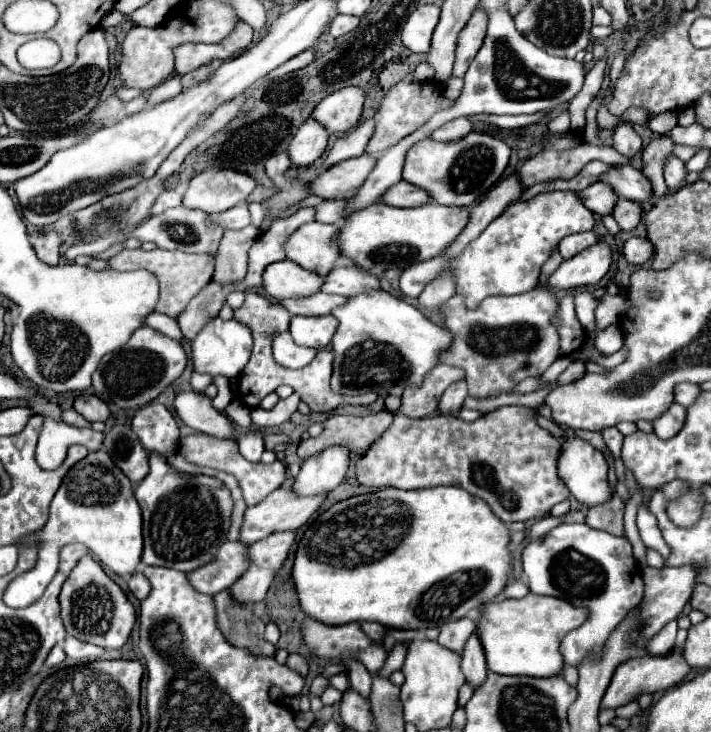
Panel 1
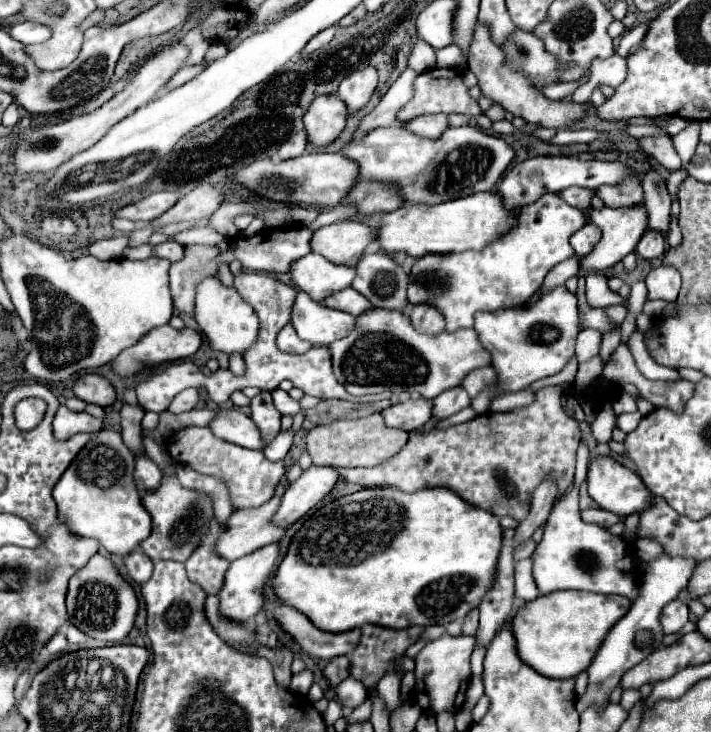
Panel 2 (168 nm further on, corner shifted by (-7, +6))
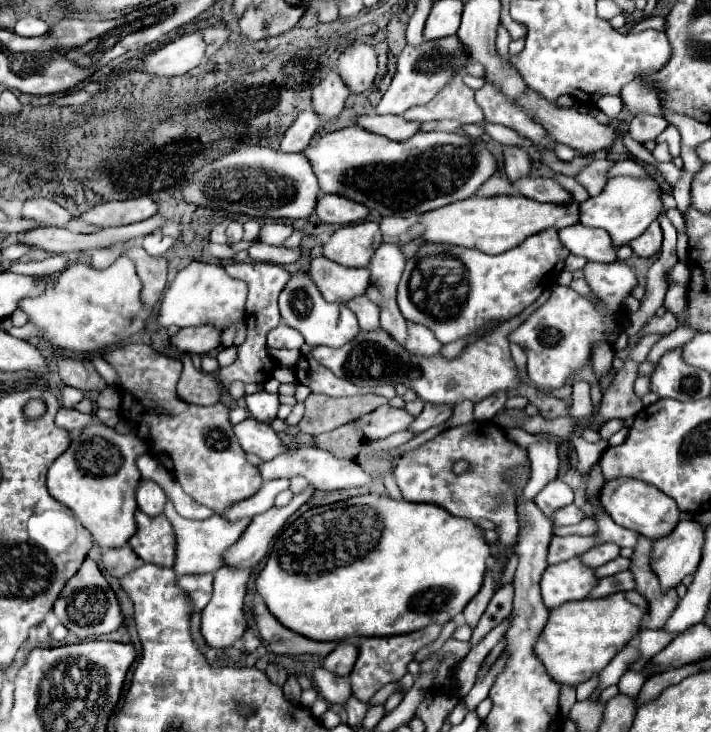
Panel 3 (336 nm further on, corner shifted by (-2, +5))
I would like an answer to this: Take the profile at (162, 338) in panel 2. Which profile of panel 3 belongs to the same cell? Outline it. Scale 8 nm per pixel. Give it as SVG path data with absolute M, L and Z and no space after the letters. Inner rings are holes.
M213 326L199 328L181 328L175 336L169 338L169 346L183 354L207 354L219 346L221 330Z

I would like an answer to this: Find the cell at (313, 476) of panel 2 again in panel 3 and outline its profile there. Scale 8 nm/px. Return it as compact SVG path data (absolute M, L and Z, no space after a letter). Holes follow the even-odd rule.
M307 486L303 492L295 494L291 502L283 508L269 508L265 514L259 514L251 520L243 536L223 554L225 564L237 566L237 568L249 568L257 564L269 550L269 542L275 538L275 534L281 530L281 526L287 522L291 514L295 514L311 496L313 486Z

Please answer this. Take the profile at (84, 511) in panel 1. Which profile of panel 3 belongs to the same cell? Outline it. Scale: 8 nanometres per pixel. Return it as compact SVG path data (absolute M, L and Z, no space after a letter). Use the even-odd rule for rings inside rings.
M91 424L81 430L71 446L49 468L49 494L73 510L77 520L91 532L95 544L101 548L125 546L137 532L133 514L137 510L135 486L141 480L135 466L139 454L145 454L145 442L135 434L117 434L105 424Z

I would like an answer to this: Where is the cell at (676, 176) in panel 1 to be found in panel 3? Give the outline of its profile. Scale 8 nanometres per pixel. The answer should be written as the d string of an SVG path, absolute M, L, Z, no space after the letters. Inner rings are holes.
M643 114L643 116L637 116L631 120L629 136L635 138L639 144L647 144L647 142L655 140L667 126L669 126L669 122L665 118Z

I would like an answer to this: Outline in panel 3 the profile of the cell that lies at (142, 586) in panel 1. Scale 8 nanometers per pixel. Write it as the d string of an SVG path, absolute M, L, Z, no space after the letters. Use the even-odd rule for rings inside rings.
M129 546L103 550L103 566L115 578L123 578L131 570L135 570L139 564L141 564L139 556Z

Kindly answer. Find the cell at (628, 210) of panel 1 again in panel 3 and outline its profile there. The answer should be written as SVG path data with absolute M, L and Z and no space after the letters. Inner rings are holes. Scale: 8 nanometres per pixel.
M597 158L587 168L583 168L581 174L575 176L575 180L585 186L585 190L589 192L589 196L597 196L597 194L601 194L601 190L605 188L605 184L609 182L609 170L611 170L613 164L615 164L613 160Z

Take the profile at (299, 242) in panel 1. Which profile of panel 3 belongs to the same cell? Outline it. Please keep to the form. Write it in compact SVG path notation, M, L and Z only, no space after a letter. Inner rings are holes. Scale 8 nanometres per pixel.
M361 222L337 228L321 246L325 258L351 268L367 268L373 252L381 246L379 224Z

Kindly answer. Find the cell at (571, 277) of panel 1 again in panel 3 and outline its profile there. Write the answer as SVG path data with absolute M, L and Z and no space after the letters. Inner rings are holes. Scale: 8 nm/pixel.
M617 176L617 178L607 182L605 190L599 196L589 198L583 204L579 204L581 224L607 230L607 234L613 240L613 246L621 248L621 246L629 244L631 240L635 240L637 236L641 236L649 228L649 224L653 220L657 220L657 216L661 214L663 206L661 206L661 200L657 196L657 188L659 188L659 184L649 176L645 180Z

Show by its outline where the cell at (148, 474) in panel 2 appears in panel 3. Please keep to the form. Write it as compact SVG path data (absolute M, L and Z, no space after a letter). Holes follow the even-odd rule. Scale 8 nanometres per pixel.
M141 480L141 482L137 484L135 496L137 496L139 508L141 508L145 514L149 514L149 516L157 516L157 514L161 514L163 508L165 508L165 492L163 492L161 486L157 486L155 482Z

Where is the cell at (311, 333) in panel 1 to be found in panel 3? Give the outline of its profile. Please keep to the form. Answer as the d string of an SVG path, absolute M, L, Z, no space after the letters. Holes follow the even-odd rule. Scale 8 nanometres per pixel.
M295 274L283 288L279 296L279 310L281 318L287 326L295 328L303 338L305 344L315 348L315 346L343 346L345 342L353 340L359 332L359 324L355 314L345 306L345 304L329 304L323 300L321 292L315 288L315 284L309 280L307 274Z

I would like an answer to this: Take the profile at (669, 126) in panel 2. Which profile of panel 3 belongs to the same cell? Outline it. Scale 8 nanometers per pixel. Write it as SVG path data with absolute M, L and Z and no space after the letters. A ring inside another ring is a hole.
M635 80L625 84L621 88L621 100L623 106L629 110L631 116L639 116L639 114L653 114L653 116L663 116L661 106L657 102L657 96L653 94L653 90L645 84L637 84Z

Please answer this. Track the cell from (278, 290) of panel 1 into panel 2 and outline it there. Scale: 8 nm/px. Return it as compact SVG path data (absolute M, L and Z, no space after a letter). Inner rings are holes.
M310 253L292 263L290 273L294 285L300 291L310 293L316 301L324 301L326 297L350 287L356 277L354 267L334 265L318 253Z

